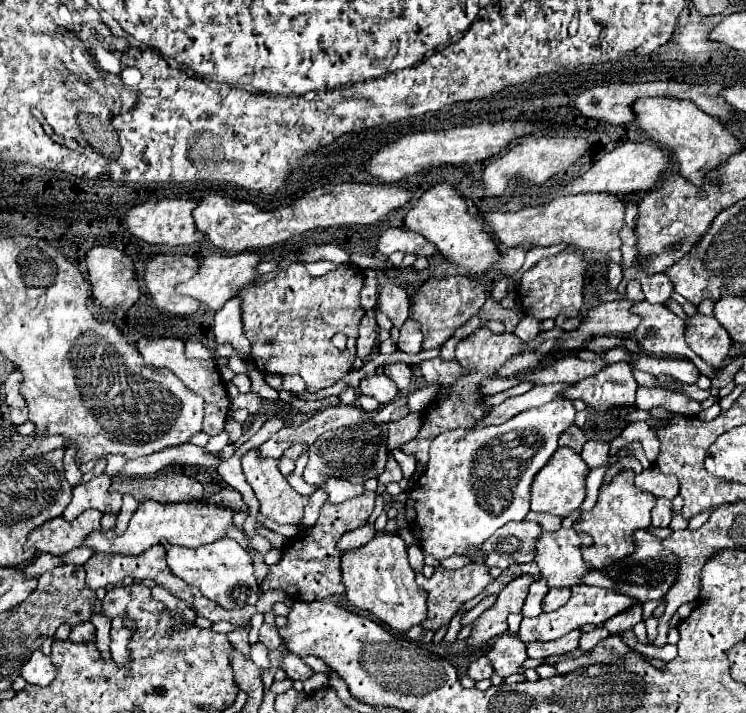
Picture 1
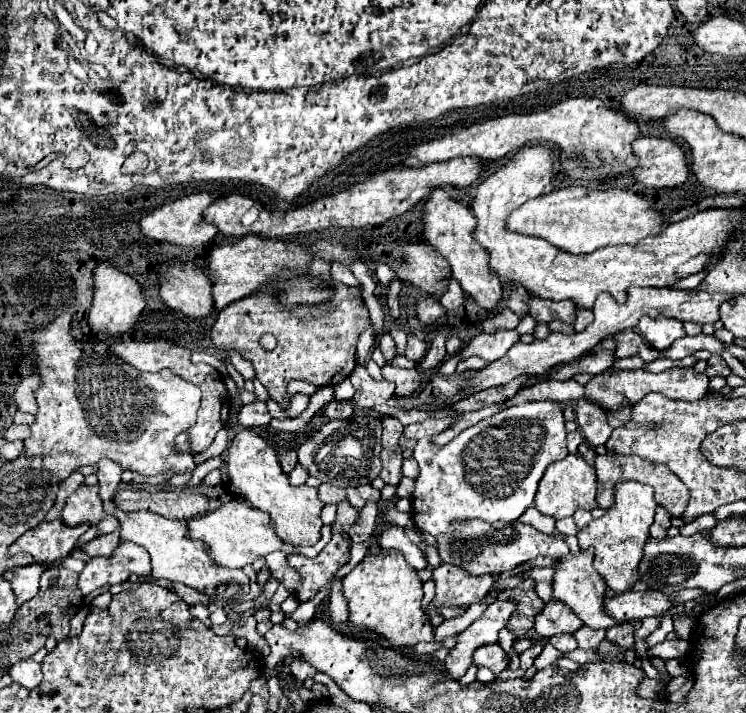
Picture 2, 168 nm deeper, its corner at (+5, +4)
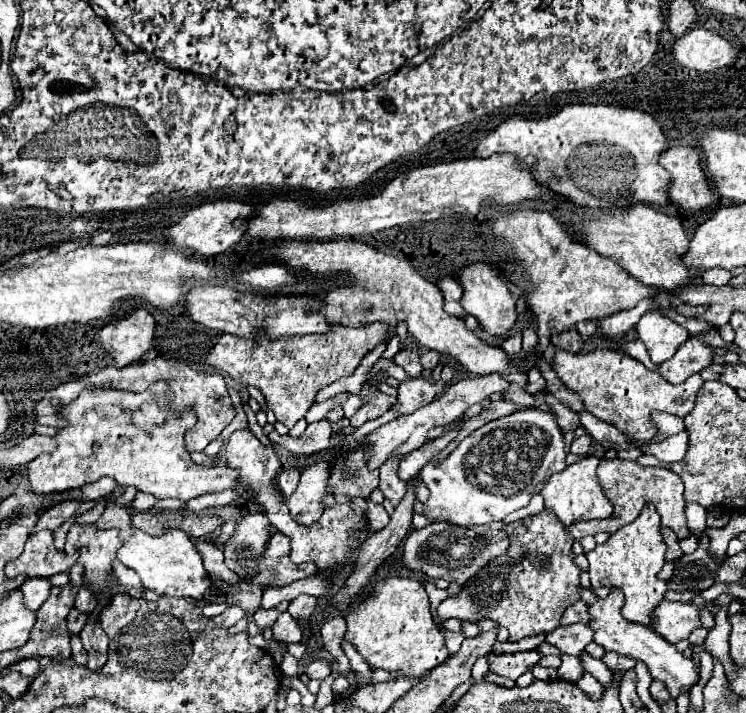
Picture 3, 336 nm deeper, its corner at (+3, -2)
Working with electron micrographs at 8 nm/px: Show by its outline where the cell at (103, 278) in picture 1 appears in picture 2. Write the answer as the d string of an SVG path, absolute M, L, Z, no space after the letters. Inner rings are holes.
M98 262L96 270L94 270L94 280L96 280L94 302L92 302L92 310L90 310L90 328L92 328L92 332L94 334L102 332L102 334L114 336L114 338L132 332L134 326L140 320L140 314L142 314L144 306L146 306L138 282L132 276L122 274L120 270L116 270L110 262Z

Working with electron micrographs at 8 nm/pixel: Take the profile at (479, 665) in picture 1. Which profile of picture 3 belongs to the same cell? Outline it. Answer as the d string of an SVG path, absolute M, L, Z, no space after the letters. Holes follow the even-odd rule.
M536 650L516 652L516 654L496 654L496 652L490 652L488 654L488 664L490 664L490 670L494 674L516 680L526 670L530 670L534 664L538 664L540 658L542 656Z

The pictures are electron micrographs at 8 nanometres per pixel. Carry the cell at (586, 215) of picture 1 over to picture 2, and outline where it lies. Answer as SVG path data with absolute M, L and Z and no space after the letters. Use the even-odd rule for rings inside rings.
M582 186L562 188L540 198L528 200L508 218L508 230L540 236L570 254L588 254L610 244L636 246L642 238L656 236L664 228L664 216L642 196L630 190L588 190Z

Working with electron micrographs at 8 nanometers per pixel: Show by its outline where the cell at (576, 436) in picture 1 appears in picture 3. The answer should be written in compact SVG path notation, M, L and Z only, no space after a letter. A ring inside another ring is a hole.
M584 434L584 436L576 438L576 440L570 444L570 452L576 454L576 456L584 456L584 454L588 454L590 444L592 444L592 438L590 438L588 434Z

